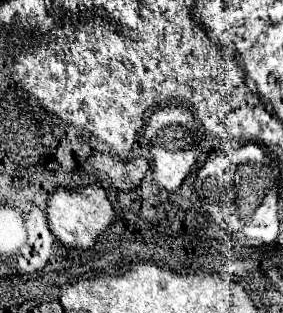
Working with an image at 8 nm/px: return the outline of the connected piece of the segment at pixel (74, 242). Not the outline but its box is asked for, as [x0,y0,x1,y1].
[48,185,114,249]

